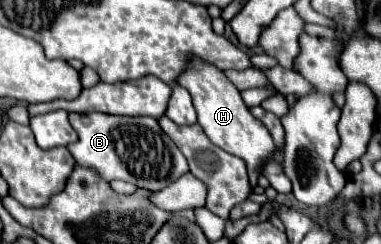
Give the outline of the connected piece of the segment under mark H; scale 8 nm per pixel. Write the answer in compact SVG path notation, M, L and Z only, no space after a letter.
M193 59L189 69L179 77L177 83L183 85L191 93L193 105L197 107L199 125L203 127L209 141L213 145L221 147L223 151L227 151L227 153L231 153L231 155L245 161L245 165L249 169L250 185L254 188L257 185L259 175L261 175L263 163L267 159L271 159L273 153L275 153L275 143L273 143L269 131L265 129L265 125L249 113L249 109L243 103L239 91L225 77L225 73L219 71L213 65L207 65L205 61Z

